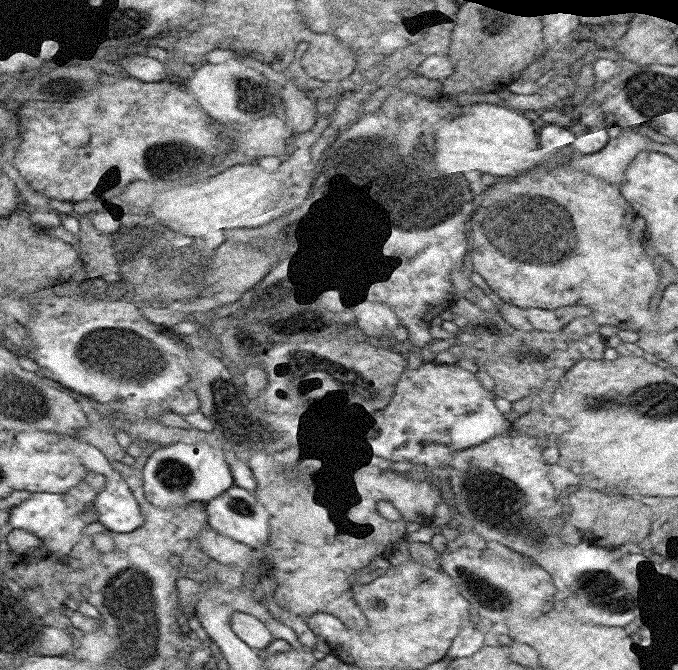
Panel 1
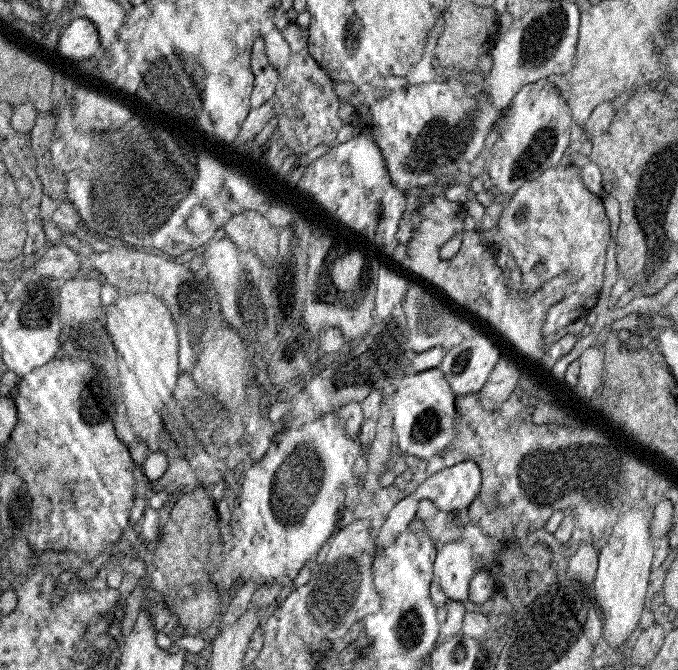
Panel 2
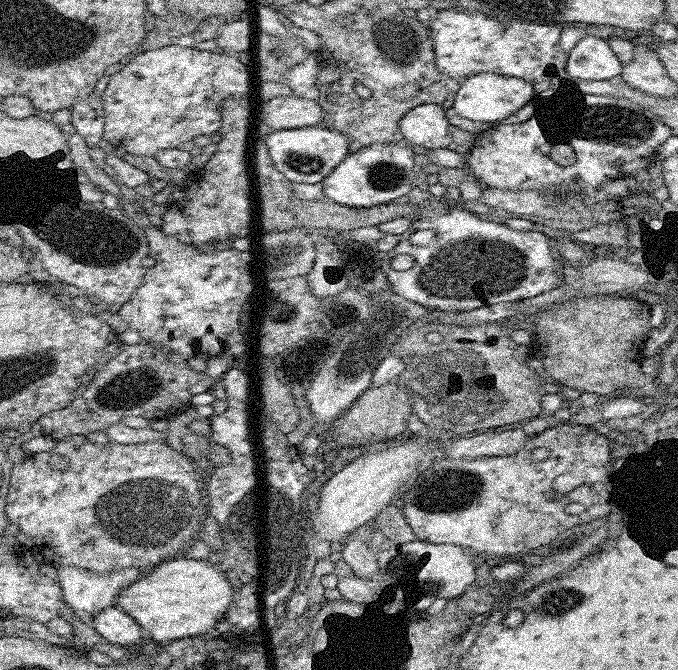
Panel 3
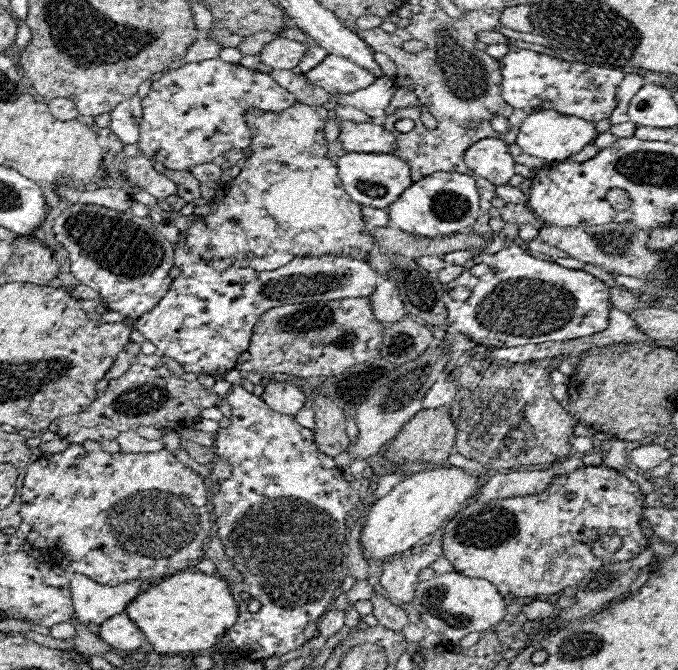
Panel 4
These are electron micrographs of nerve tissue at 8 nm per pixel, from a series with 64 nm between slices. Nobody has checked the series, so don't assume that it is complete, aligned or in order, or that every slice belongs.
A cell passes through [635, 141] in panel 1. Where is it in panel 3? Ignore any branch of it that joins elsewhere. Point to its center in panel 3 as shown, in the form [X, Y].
[90, 591]

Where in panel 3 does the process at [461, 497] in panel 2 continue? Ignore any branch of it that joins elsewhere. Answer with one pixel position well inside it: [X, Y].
[424, 126]

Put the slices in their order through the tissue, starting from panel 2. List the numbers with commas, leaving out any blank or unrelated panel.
2, 1, 4, 3

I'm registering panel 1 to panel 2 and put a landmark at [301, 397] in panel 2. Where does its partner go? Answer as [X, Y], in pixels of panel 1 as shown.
[203, 352]

